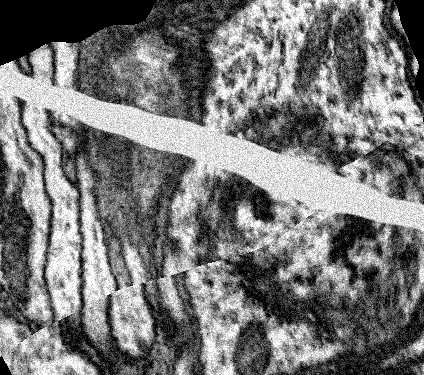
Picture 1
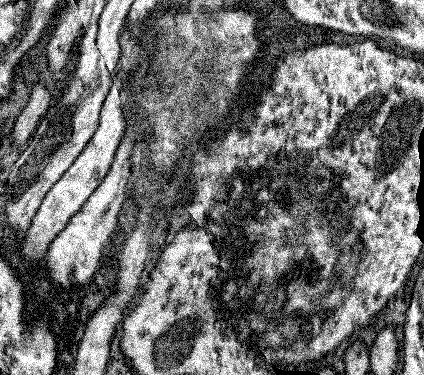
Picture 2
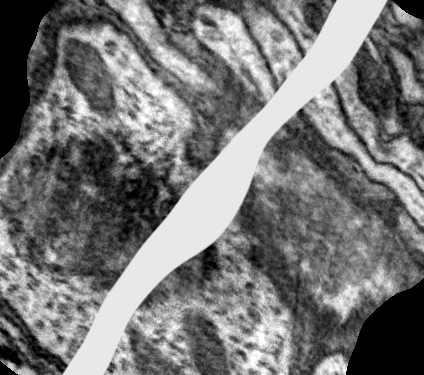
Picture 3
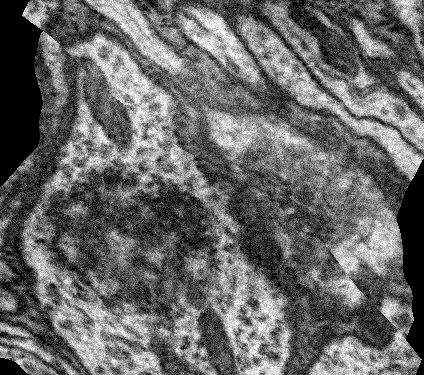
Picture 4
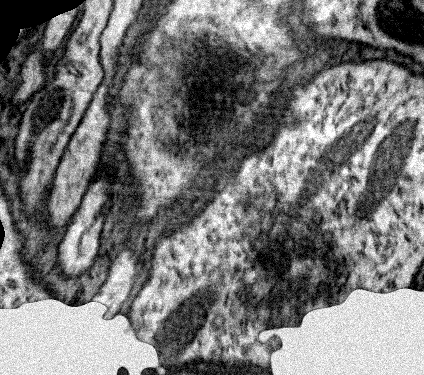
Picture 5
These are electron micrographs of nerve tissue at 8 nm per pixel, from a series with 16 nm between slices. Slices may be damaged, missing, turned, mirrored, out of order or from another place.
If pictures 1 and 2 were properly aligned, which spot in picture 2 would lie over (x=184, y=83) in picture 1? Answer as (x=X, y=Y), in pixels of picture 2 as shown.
(x=238, y=82)

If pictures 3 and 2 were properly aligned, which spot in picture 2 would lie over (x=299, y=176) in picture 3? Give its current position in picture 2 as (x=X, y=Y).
(x=149, y=117)

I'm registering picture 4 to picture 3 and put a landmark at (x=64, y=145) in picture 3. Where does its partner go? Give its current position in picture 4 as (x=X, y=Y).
(x=87, y=175)

